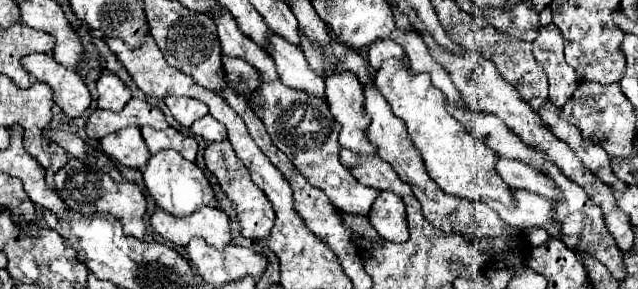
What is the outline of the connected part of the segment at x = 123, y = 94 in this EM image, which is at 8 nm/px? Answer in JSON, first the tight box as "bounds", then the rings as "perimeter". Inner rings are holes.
{"bounds":[97,73,131,111],"perimeter":[[[103,73],[99,77],[97,91],[99,91],[97,105],[101,109],[109,109],[109,111],[121,111],[127,105],[127,101],[131,99],[131,91],[113,73]]]}

